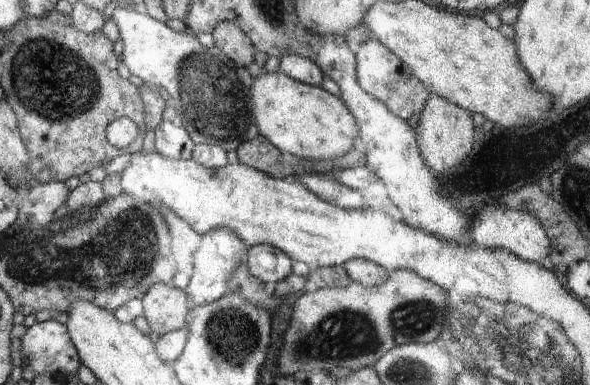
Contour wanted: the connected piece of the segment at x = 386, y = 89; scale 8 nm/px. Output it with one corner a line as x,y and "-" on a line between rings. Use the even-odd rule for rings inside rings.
371,38
361,43
359,52
354,54
356,58
356,72
359,80
359,86
367,94
375,96
389,108
395,116
408,120
414,114
419,114
430,92
426,86
413,73
408,64
405,64
399,56
395,56
391,50
387,48
382,42
375,38

